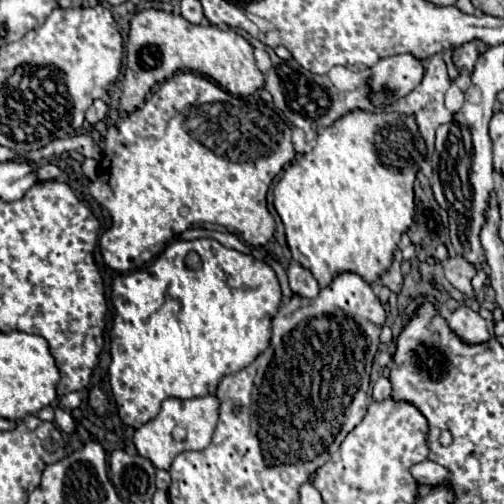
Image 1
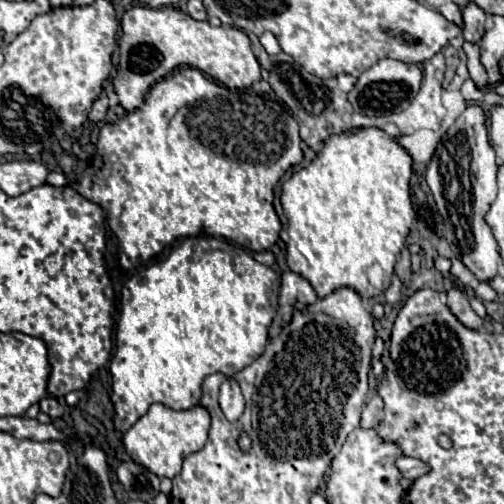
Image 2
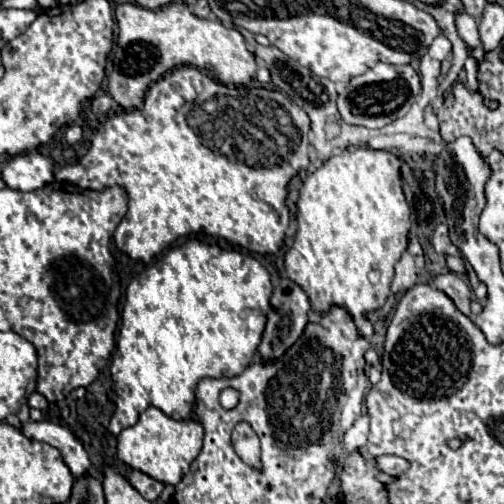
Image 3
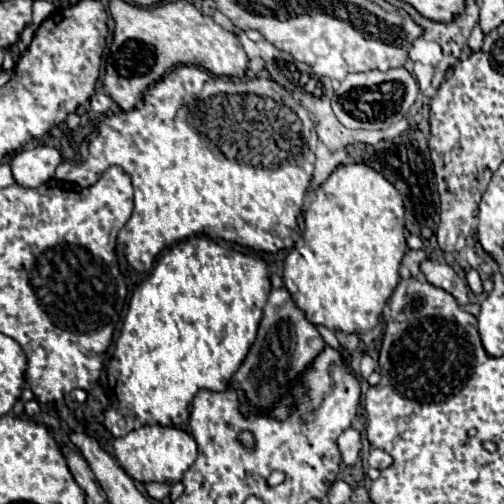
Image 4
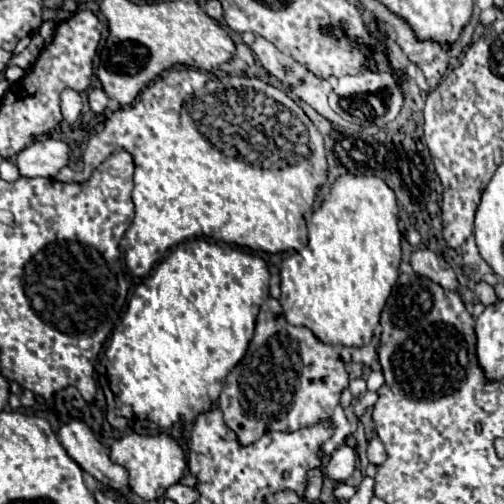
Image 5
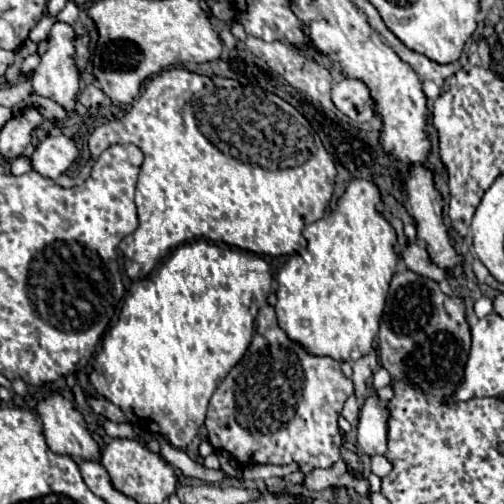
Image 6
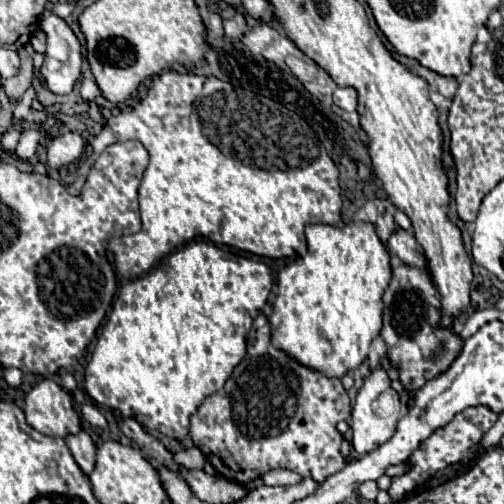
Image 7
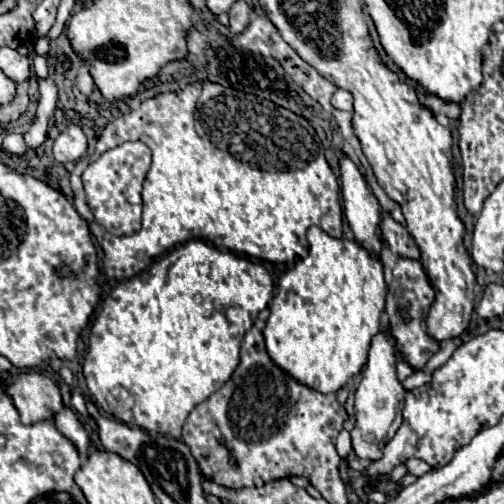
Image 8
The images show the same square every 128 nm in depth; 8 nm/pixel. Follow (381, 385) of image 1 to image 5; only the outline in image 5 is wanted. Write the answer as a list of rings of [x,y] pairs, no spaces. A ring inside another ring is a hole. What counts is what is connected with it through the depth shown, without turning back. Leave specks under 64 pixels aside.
[[[344,444],[334,454],[330,454],[330,460],[324,464],[324,474],[336,484],[346,482],[354,472],[354,464],[356,464],[354,448]]]

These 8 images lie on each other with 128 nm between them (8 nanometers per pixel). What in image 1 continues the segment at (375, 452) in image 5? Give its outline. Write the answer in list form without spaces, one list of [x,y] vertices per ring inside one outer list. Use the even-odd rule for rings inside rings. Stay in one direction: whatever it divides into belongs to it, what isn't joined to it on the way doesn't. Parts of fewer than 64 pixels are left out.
[[[424,460],[420,464],[414,464],[410,468],[410,474],[416,478],[418,484],[428,484],[428,486],[436,486],[436,484],[444,484],[448,472],[446,468],[442,468],[440,464],[436,462],[430,462],[430,460]]]

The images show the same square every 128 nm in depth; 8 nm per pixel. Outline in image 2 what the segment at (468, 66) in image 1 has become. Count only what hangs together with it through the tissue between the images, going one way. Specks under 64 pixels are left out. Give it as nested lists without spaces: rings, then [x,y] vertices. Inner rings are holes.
[[[468,2],[464,6],[464,40],[478,42],[486,30],[486,12],[476,6],[474,2]]]

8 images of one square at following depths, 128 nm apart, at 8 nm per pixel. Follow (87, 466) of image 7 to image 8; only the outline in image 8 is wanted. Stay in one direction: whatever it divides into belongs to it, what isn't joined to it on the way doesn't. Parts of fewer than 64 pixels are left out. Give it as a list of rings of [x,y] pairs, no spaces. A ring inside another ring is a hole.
[[[64,404],[64,408],[54,414],[54,424],[68,440],[72,440],[72,444],[78,448],[80,454],[84,454],[84,456],[88,454],[88,446],[90,446],[88,434],[82,428],[76,412],[68,404]]]

